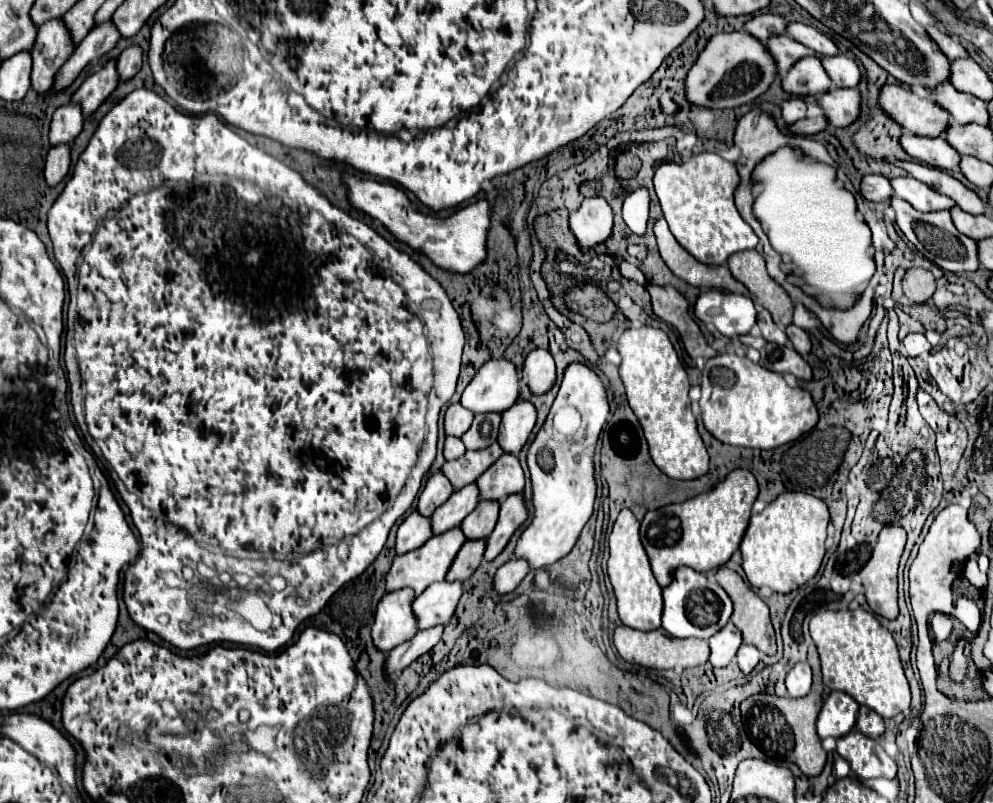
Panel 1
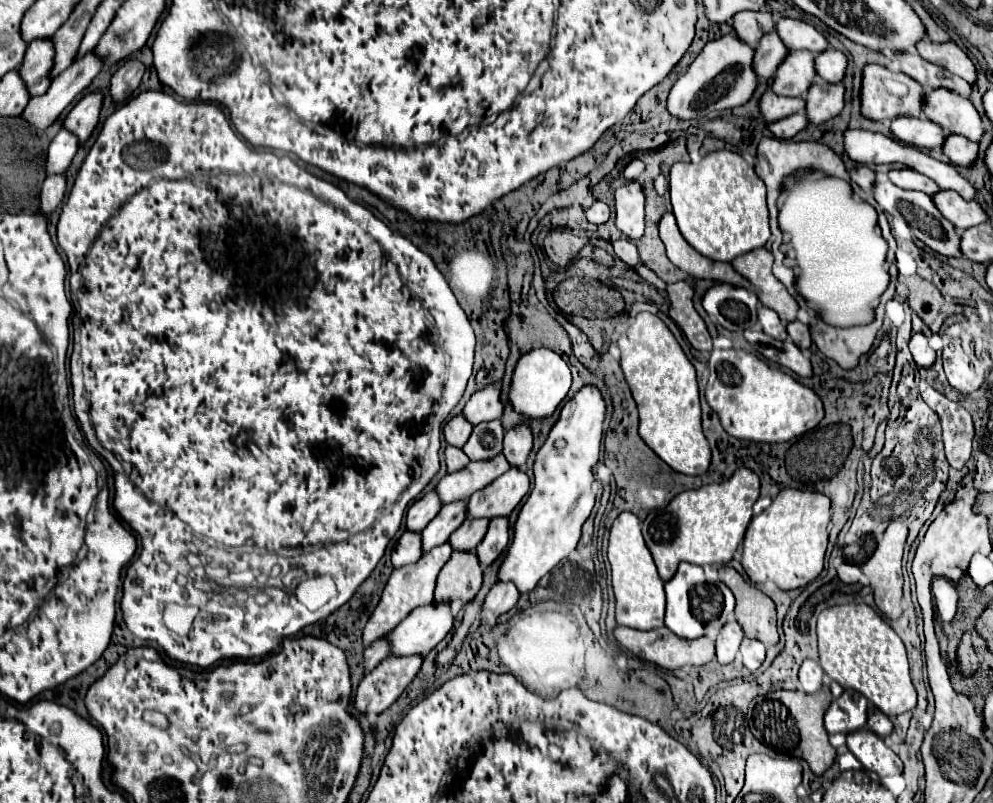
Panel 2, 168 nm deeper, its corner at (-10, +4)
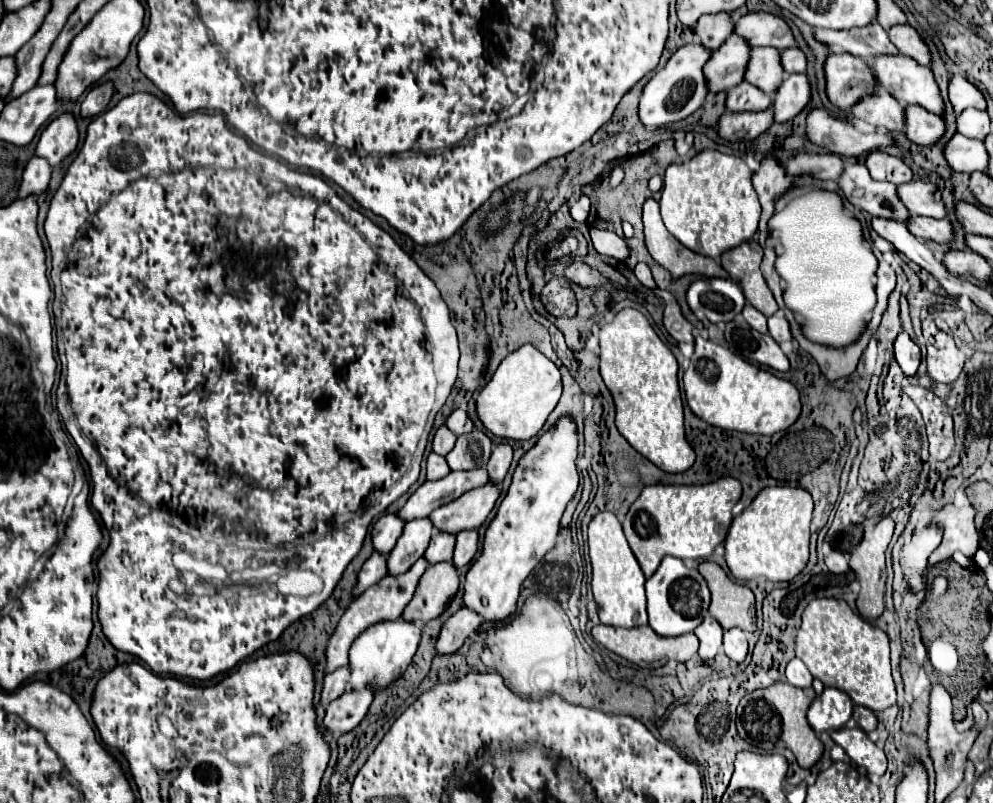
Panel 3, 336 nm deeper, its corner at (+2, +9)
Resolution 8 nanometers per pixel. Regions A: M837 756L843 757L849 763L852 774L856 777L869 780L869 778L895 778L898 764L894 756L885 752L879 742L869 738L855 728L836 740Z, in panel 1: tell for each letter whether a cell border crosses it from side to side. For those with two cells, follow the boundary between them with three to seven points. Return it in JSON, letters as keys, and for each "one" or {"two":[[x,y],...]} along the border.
{"A":"one"}

